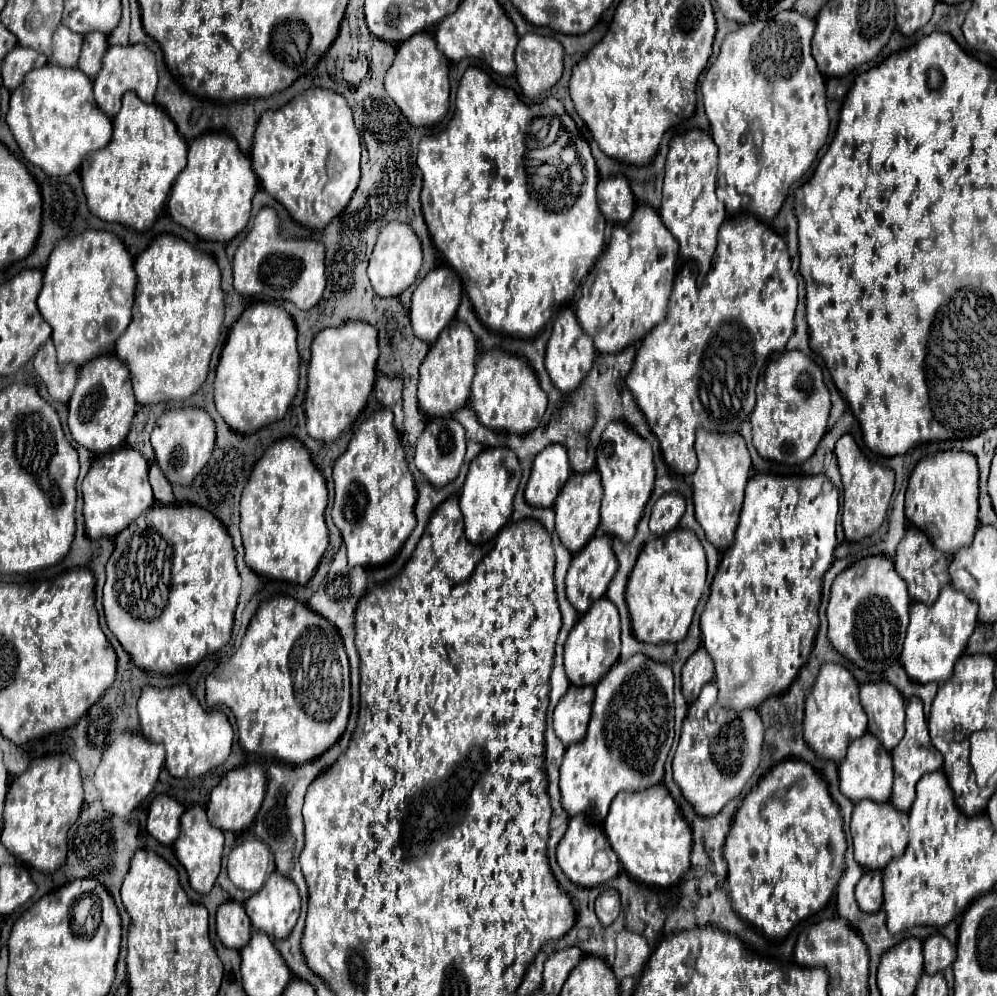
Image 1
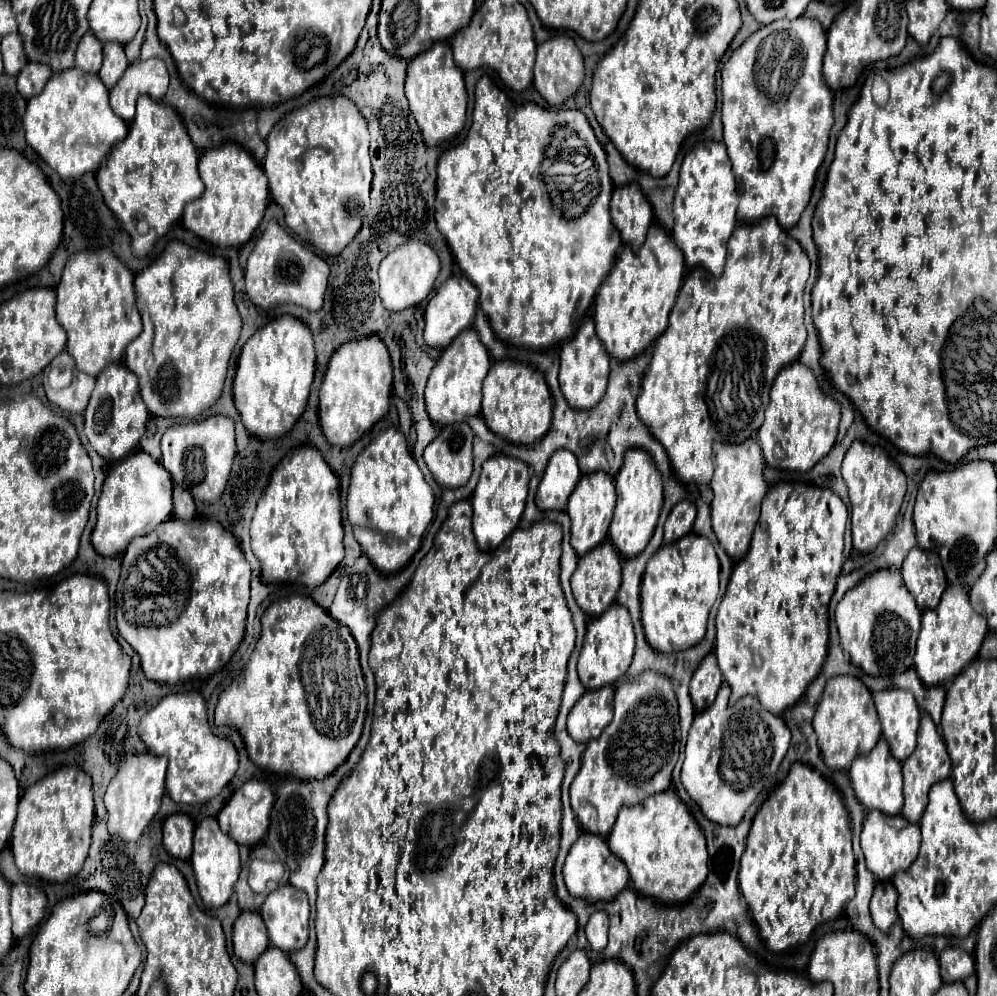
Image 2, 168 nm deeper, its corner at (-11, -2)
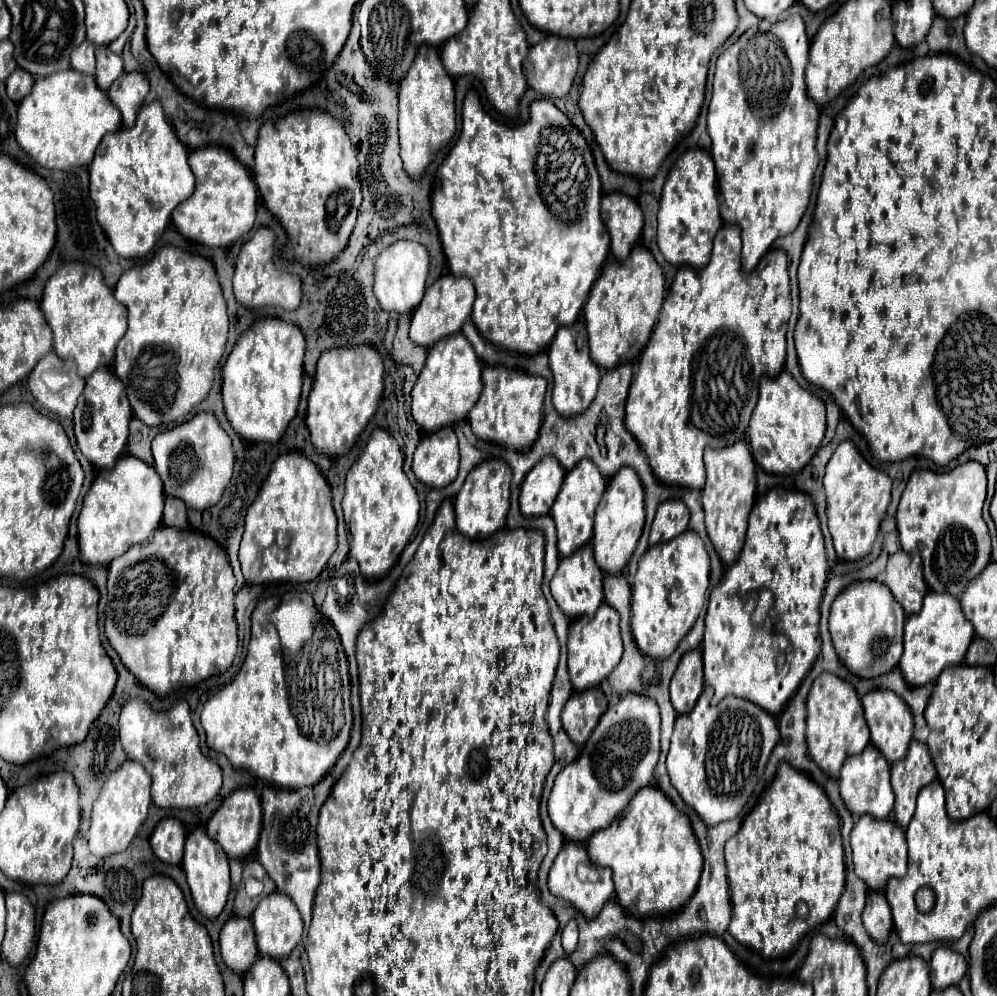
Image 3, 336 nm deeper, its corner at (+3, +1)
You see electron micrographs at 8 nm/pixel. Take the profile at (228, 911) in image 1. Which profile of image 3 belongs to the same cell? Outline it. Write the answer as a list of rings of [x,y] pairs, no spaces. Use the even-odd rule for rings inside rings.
[[[232,916],[220,932],[220,954],[224,964],[234,972],[242,974],[258,956],[254,928],[248,918]]]

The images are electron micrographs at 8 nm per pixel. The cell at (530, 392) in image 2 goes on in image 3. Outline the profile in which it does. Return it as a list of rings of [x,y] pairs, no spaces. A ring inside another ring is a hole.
[[[486,366],[482,372],[482,394],[476,406],[468,414],[468,422],[476,438],[508,446],[508,448],[530,448],[534,438],[538,438],[538,428],[542,424],[542,402],[546,394],[546,382],[540,386],[540,380],[532,374],[520,374],[502,366]]]

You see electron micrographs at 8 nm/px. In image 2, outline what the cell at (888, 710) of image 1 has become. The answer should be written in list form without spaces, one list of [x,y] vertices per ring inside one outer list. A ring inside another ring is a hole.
[[[886,689],[874,693],[876,711],[882,723],[882,737],[890,745],[892,755],[904,761],[916,747],[916,733],[920,721],[920,709],[910,691]]]

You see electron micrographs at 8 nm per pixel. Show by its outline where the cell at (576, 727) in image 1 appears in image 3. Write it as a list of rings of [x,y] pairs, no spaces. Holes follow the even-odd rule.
[[[600,688],[574,692],[562,710],[562,726],[570,740],[574,740],[578,746],[584,746],[606,708],[608,702]]]

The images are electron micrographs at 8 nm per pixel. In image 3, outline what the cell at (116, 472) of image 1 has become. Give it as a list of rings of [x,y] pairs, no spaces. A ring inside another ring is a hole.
[[[122,456],[110,470],[98,474],[78,516],[80,560],[90,566],[108,566],[130,546],[146,542],[162,524],[164,490],[158,472],[134,456]]]

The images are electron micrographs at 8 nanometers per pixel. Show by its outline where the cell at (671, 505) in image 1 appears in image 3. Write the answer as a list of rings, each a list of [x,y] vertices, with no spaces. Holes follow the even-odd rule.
[[[666,500],[658,506],[650,528],[650,544],[662,544],[688,528],[690,510],[682,500]]]

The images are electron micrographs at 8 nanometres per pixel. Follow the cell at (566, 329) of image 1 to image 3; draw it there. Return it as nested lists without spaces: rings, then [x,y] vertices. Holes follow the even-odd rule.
[[[582,320],[574,322],[572,326],[562,326],[556,332],[556,338],[550,344],[550,368],[554,374],[554,390],[552,390],[552,402],[560,416],[576,416],[582,414],[594,400],[598,382],[600,382],[600,370],[590,360],[588,354],[588,340],[586,340],[586,326]]]

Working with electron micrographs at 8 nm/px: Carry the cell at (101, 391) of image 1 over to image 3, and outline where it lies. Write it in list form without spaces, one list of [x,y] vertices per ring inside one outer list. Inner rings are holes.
[[[96,368],[90,378],[86,378],[86,388],[78,398],[74,410],[74,432],[80,452],[96,466],[96,468],[114,468],[116,460],[126,450],[128,424],[132,420],[132,410],[126,400],[126,392],[122,382],[108,370]]]

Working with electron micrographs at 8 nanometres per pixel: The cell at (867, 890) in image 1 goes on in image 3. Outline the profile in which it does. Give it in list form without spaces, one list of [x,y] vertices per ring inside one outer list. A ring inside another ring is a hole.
[[[870,892],[866,900],[866,908],[862,912],[862,922],[866,932],[870,932],[870,938],[878,944],[884,944],[894,928],[892,924],[892,912],[882,892]]]

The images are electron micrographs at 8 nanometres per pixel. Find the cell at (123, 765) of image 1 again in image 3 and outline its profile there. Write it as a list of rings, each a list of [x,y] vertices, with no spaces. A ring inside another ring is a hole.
[[[126,760],[122,768],[110,774],[110,780],[102,786],[98,800],[94,802],[92,810],[92,826],[88,832],[88,846],[96,858],[108,858],[112,854],[124,852],[132,838],[136,836],[138,828],[148,818],[150,808],[150,776],[142,764]]]

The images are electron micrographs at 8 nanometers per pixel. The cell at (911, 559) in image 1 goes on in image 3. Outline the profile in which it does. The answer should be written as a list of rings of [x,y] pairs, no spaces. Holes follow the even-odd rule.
[[[902,550],[890,556],[884,584],[890,588],[894,600],[900,602],[908,616],[920,612],[928,586],[922,578],[922,560],[918,560],[918,556],[910,556]]]

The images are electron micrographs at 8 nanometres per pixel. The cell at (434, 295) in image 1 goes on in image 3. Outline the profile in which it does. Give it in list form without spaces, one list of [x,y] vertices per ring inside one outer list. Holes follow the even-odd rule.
[[[444,274],[440,276],[424,294],[422,302],[418,304],[418,308],[412,312],[412,324],[410,324],[410,340],[418,346],[430,348],[434,346],[438,340],[460,332],[462,324],[466,322],[466,318],[472,312],[472,302],[474,302],[474,284],[470,284],[468,278],[458,278],[452,274]]]

